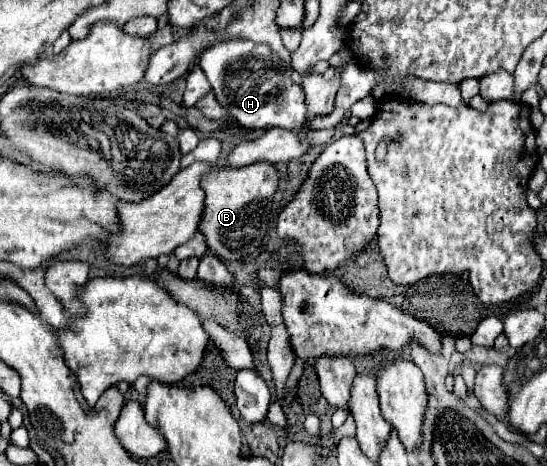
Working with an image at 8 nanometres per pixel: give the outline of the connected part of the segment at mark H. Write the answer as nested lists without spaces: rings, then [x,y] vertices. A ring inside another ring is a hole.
[[[245,39],[219,41],[201,53],[199,67],[211,83],[217,101],[229,109],[229,115],[239,125],[251,129],[281,127],[301,131],[305,121],[303,87],[291,81],[291,65],[281,61],[281,57],[277,57],[269,45]],[[271,91],[275,91],[275,95],[271,95]]]

